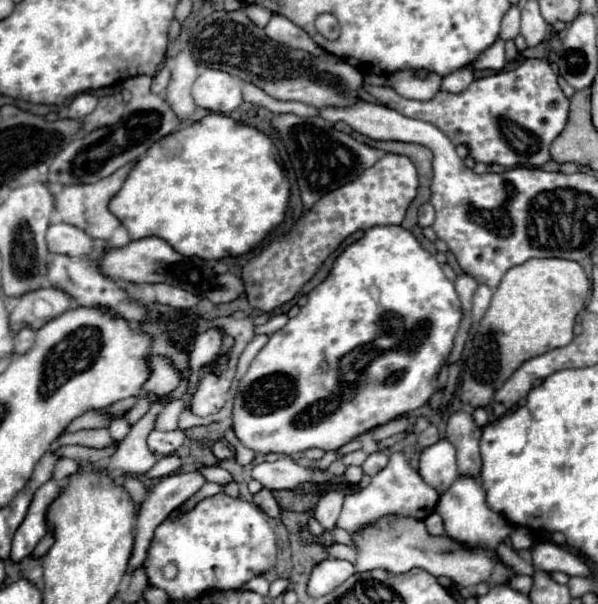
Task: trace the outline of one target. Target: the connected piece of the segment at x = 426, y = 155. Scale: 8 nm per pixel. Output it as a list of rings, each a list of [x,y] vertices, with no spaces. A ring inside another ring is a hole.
[[[376,141],[376,149],[380,151],[394,151],[398,155],[406,155],[412,159],[412,163],[418,169],[418,179],[420,179],[420,187],[418,187],[418,197],[414,199],[408,217],[414,215],[414,211],[426,203],[430,199],[430,179],[432,179],[432,151],[428,147],[422,145],[414,145],[414,143],[398,143],[398,141]]]

